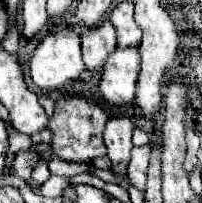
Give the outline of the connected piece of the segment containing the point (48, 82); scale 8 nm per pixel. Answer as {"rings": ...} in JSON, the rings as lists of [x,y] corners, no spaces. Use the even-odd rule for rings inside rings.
{"rings":[[[63,29],[43,37],[29,61],[29,71],[33,83],[45,91],[79,81],[85,73],[79,35]]]}

